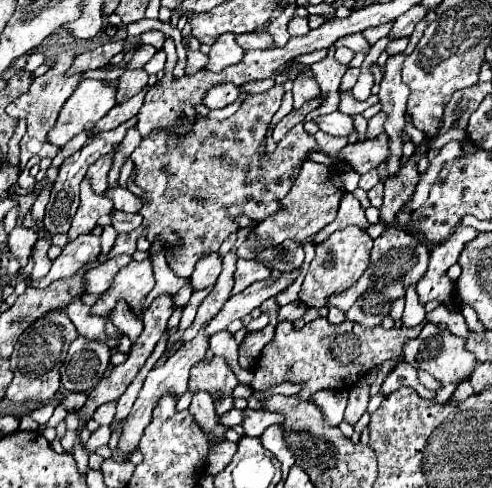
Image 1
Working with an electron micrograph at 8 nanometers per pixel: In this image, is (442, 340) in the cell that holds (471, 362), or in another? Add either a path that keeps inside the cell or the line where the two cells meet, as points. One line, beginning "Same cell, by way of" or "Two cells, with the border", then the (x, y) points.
Same cell, by way of (454, 353)

